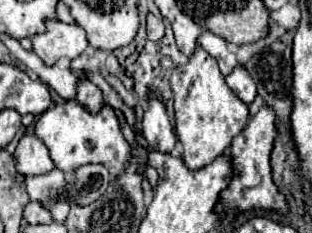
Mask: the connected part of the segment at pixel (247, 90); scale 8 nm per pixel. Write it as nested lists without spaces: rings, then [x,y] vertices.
[[[237,66],[231,74],[225,76],[225,82],[227,86],[245,102],[245,104],[251,104],[253,98],[255,98],[255,82],[251,80],[251,74],[243,68],[243,66]]]

